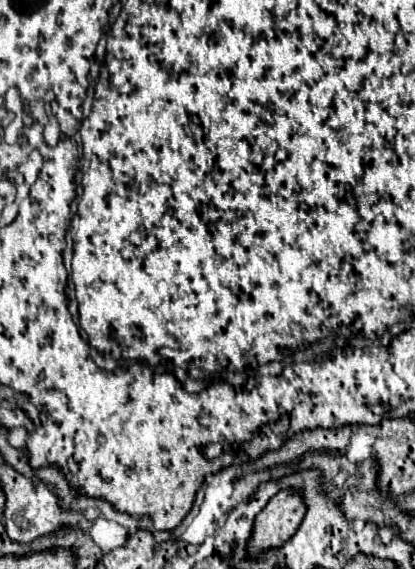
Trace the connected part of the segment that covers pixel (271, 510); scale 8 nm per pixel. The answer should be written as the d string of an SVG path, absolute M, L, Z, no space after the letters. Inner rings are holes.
M296 489L278 491L256 517L248 551L262 553L262 549L286 543L296 533L304 515L306 505L300 491Z

